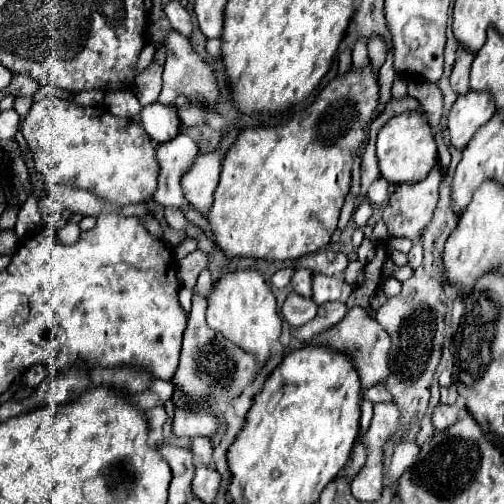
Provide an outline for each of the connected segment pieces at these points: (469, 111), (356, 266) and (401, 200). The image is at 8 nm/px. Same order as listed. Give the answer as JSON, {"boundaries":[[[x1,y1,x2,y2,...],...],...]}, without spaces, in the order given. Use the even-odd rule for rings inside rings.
{"boundaries":[[[469,91,467,95,459,95,447,117,447,131,453,147,465,149,477,129,491,119,495,109,493,95,487,91]],[[351,261,351,263,347,265,347,269,345,269,345,281,347,281,351,287,355,287,355,285,359,283,361,271,363,271,363,263,359,263,359,261]],[[435,167,423,181,419,183,403,183,397,185,393,195,387,201,387,207,383,211,383,223,387,225,387,231,391,237,405,237,411,241,419,241,423,229,429,225,433,217,433,209,439,199,439,183,441,183,441,171]]]}

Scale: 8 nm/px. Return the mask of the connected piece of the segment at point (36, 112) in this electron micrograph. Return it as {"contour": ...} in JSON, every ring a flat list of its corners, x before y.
{"contour":[[49,97,31,107,21,129,33,151,35,169,45,179,91,191,105,203,121,207,141,203,155,193,157,159,153,143,131,119,115,117,105,107,81,109,67,99]]}

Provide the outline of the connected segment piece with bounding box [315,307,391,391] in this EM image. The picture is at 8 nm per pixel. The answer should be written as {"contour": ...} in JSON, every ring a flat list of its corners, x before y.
{"contour":[[353,307,349,309,349,313,343,317,341,323,337,323,333,329,329,329,327,333,323,333,321,337,315,339,315,345,327,345,331,349,337,351,349,351,355,357,355,367,357,373,361,377,361,387,363,391,383,383,389,377,389,349,391,349,391,339,385,333,385,329,367,315,365,309,361,307]]}

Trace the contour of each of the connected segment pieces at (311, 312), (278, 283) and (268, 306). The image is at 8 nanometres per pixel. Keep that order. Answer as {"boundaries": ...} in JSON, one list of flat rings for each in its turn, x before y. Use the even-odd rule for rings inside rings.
{"boundaries":[[[291,291,283,303,281,313,291,327,303,327,317,315,317,305,311,299,305,299]],[[285,267,285,269,281,269,281,271,277,271,277,273,273,275,271,283,273,283,275,287,283,289,283,287,287,287,287,285,289,285,289,281,291,281,293,273,295,273,295,269,293,269,293,267]],[[251,269,225,273,219,279,219,283,215,283,213,293,209,295,207,325,215,333,229,339,235,347,243,349,245,353,251,353,255,357,257,367,261,369,269,359,271,345,279,341,279,333,281,333,281,319,277,315,277,303,263,275]]]}

